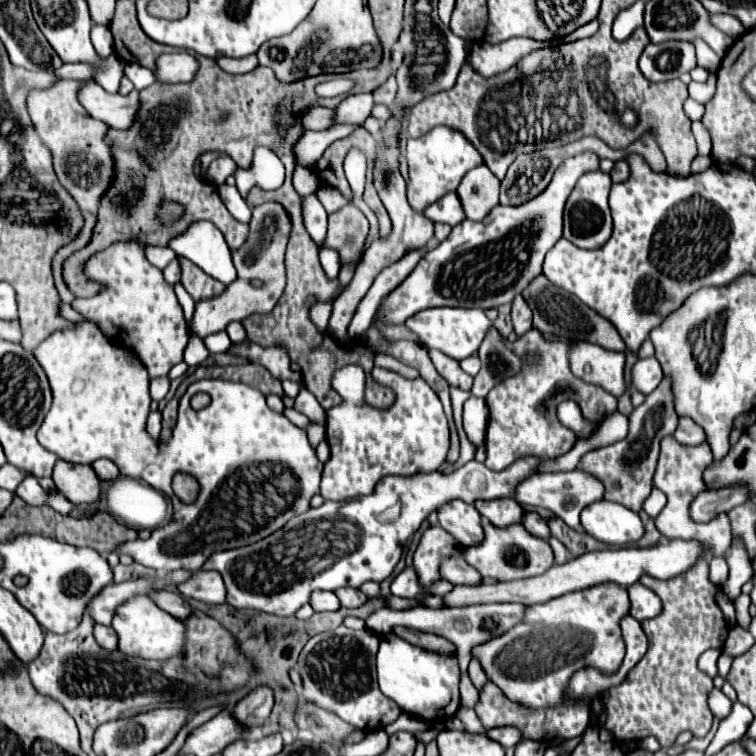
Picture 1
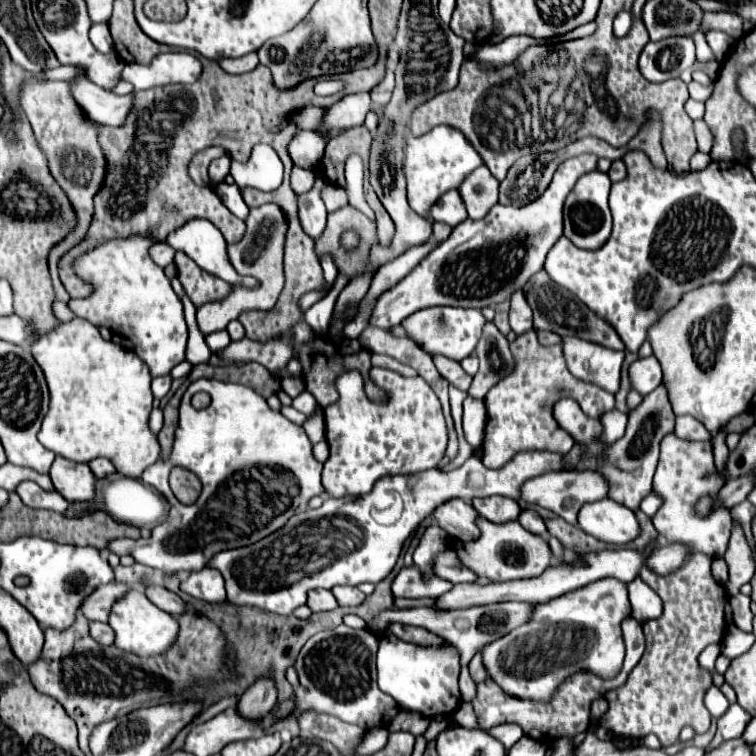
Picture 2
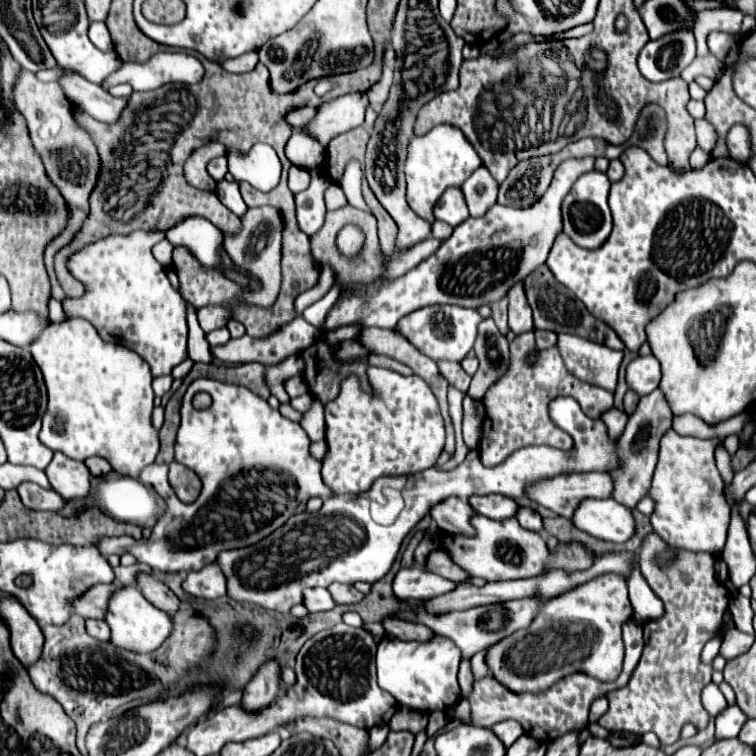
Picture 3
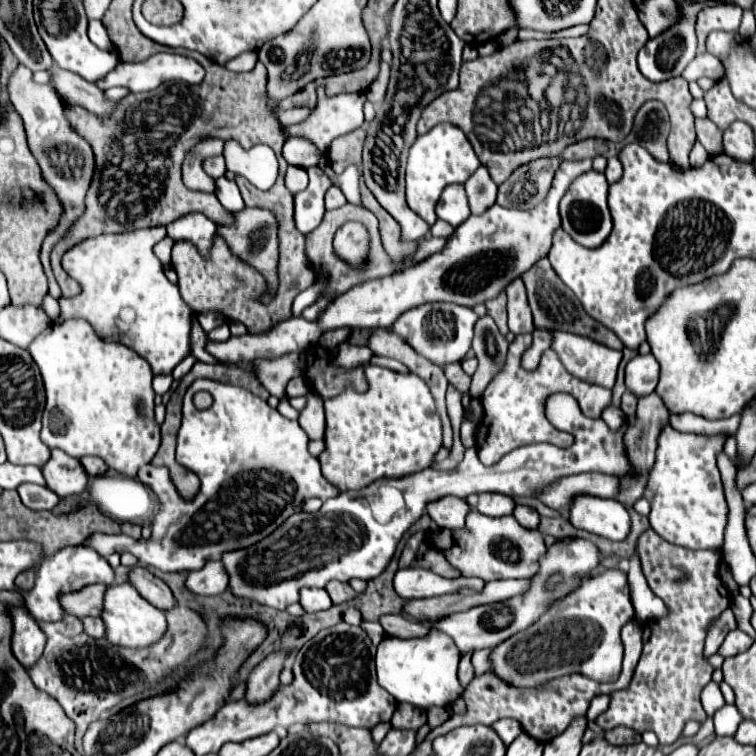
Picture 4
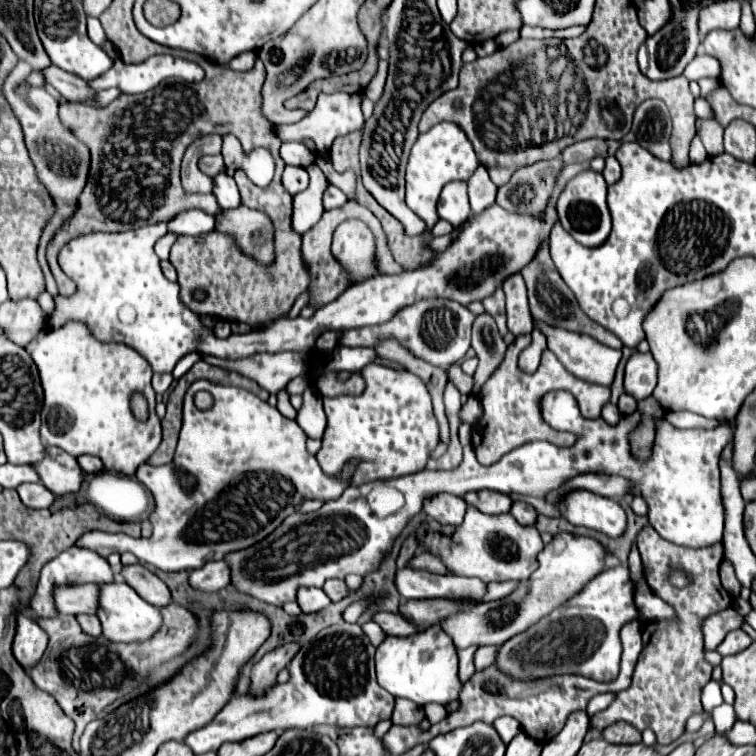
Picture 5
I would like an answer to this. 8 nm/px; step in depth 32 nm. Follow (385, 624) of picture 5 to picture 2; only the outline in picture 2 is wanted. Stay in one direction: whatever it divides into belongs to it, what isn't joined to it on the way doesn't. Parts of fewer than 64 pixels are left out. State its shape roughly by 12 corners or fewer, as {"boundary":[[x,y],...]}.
{"boundary":[[392,624],[388,632],[404,642],[422,646],[442,644],[444,640],[420,626]]}

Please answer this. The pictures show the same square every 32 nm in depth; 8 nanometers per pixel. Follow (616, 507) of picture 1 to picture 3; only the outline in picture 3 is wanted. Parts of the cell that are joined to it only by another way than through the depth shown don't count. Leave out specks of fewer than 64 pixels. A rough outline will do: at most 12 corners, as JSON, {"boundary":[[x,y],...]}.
{"boundary":[[614,498],[582,500],[576,528],[610,542],[634,534],[632,512]]}

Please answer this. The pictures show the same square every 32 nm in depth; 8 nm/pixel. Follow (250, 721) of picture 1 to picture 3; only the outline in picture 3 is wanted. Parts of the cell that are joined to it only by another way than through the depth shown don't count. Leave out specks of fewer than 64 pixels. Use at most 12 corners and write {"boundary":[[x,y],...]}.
{"boundary":[[266,660],[244,688],[242,706],[260,710],[280,694],[280,662]]}

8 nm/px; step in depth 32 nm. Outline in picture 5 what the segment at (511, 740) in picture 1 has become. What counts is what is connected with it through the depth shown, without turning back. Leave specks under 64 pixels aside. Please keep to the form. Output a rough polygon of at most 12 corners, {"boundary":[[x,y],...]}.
{"boundary":[[510,716],[496,718],[494,728],[504,744],[518,732],[520,724]]}

